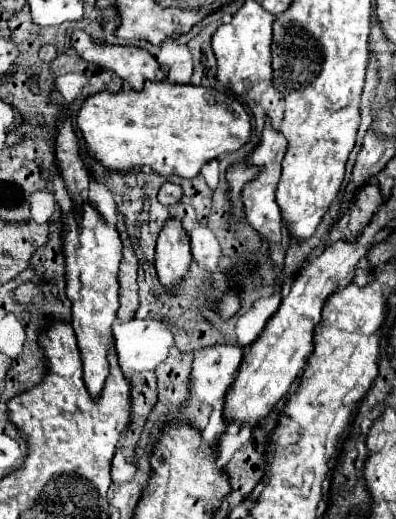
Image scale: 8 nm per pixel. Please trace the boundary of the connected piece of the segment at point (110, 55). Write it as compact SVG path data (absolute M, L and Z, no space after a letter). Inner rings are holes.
M84 30L72 32L72 46L86 62L92 62L106 70L116 72L128 84L128 88L142 90L146 80L152 80L152 82L164 80L164 74L156 58L144 48L98 44Z

